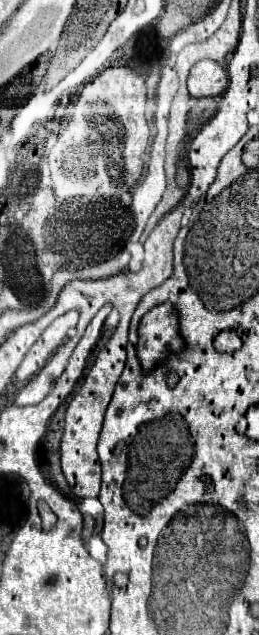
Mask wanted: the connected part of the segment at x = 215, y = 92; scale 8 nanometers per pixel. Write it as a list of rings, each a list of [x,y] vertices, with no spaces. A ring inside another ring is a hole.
[[[199,60],[187,78],[187,88],[193,98],[219,96],[227,88],[227,70],[213,60]]]

